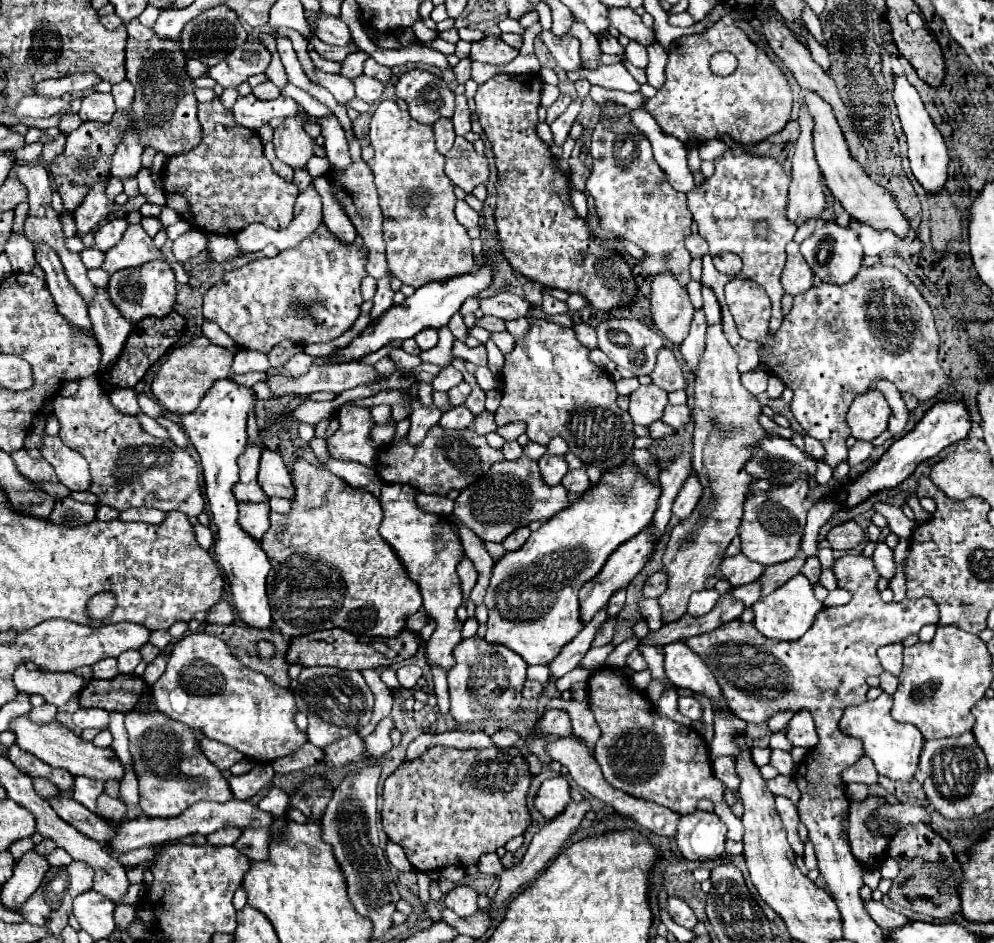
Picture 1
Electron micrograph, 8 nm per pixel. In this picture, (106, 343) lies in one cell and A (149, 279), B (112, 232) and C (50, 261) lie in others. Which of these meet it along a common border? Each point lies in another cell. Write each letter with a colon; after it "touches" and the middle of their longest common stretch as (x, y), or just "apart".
A: touches (116, 307)
B: apart
C: touches (89, 318)

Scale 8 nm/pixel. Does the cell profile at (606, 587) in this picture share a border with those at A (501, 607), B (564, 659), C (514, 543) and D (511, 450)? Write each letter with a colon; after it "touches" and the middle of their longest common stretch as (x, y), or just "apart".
A: touches (598, 572)
B: touches (593, 615)
C: apart
D: apart

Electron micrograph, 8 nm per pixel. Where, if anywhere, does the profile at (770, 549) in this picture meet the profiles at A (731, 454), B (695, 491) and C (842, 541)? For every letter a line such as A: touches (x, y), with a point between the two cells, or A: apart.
A: touches (742, 513)
B: apart
C: apart

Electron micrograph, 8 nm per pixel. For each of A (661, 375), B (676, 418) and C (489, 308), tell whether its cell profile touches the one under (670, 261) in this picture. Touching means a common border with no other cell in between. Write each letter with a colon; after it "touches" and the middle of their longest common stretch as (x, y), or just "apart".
A: apart
B: apart
C: apart

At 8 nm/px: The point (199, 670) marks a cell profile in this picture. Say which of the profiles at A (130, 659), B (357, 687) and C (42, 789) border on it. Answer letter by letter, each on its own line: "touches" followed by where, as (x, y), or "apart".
A: apart
B: touches (295, 700)
C: apart

